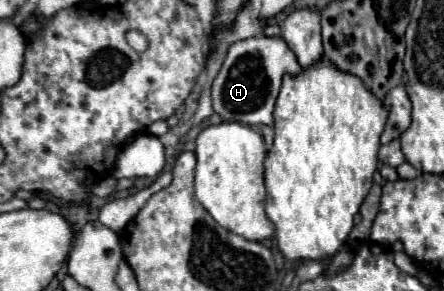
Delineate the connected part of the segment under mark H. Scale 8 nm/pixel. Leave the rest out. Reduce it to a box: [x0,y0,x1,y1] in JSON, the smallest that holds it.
[213,36,303,126]

